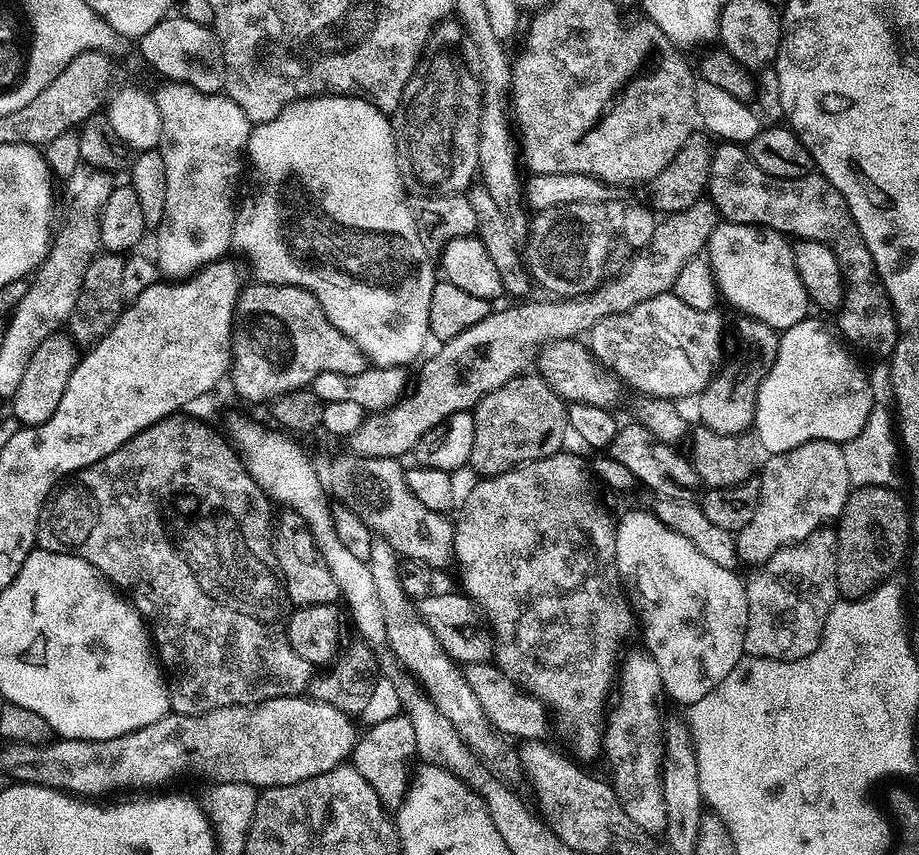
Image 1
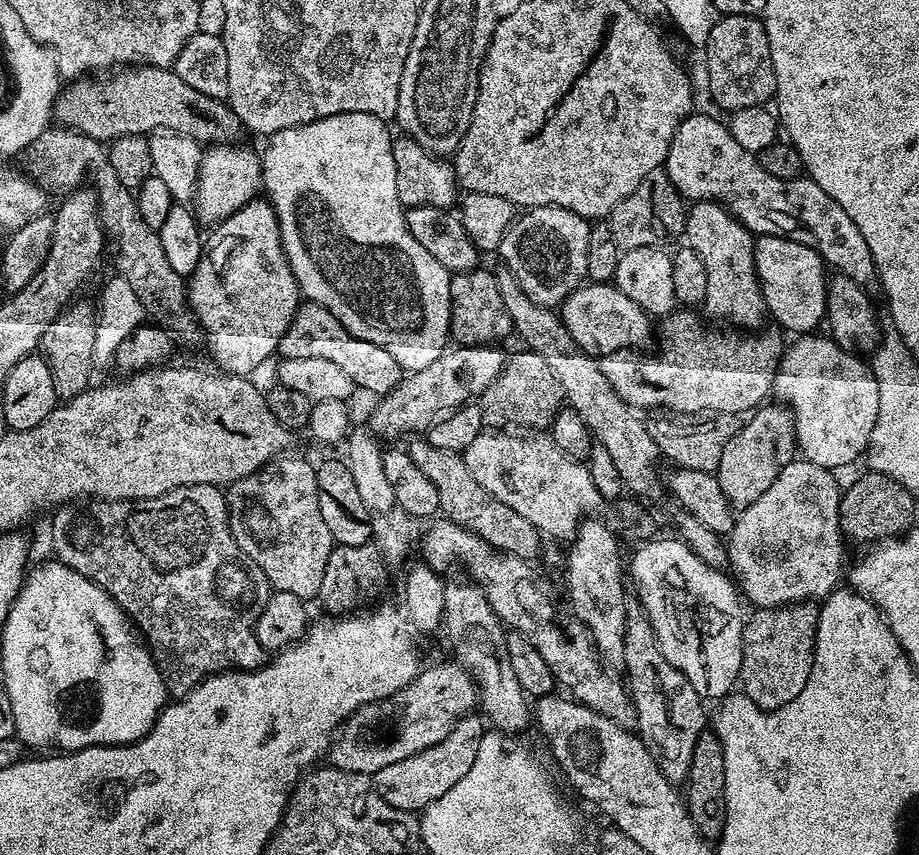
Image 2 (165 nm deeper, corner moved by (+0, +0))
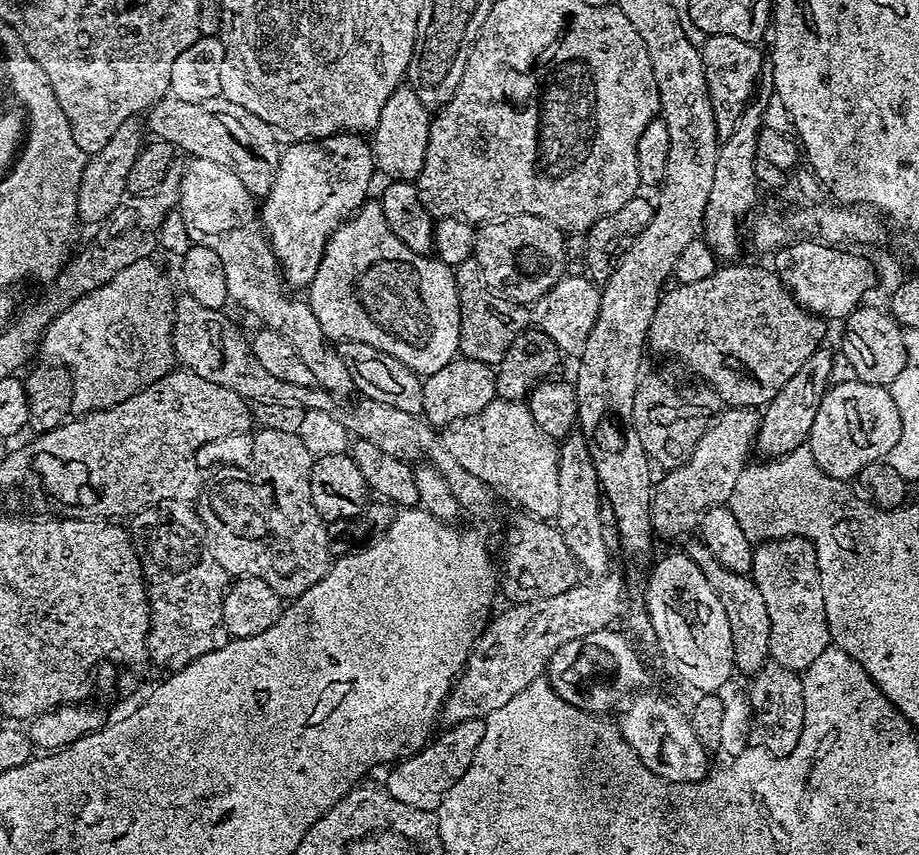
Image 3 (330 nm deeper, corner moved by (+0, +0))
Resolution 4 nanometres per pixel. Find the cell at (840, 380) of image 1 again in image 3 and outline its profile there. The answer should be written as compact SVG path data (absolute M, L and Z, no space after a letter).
M855 378L844 382L833 383L819 402L818 412L811 426L808 447L816 464L830 477L849 481L855 479L868 465L879 463L885 459L896 446L902 432L900 412L894 398L885 385L864 383Z

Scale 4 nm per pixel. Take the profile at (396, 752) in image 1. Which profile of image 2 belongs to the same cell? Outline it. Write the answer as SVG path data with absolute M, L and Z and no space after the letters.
M469 714L462 717L452 727L450 734L446 734L446 738L442 738L434 746L410 754L408 758L402 758L402 762L390 762L390 766L382 766L382 770L374 774L378 794L382 794L382 798L386 798L390 806L398 806L398 810L413 814L423 813L435 800L442 798L442 794L446 794L446 790L450 790L454 782L462 782L470 766L474 766L474 758L478 758L478 746L485 731L485 721L479 715Z

